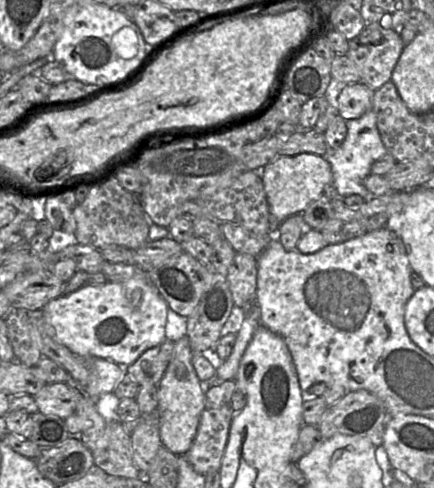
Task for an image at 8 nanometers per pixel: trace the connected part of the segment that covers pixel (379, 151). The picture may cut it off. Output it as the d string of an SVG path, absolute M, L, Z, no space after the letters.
M369 110L357 119L345 120L347 135L337 149L328 149L324 157L330 164L333 179L332 185L336 188L341 198L351 194L358 194L365 200L370 200L375 196L364 186L364 179L371 173L372 164L386 154L380 133L376 125L376 115L373 110Z

